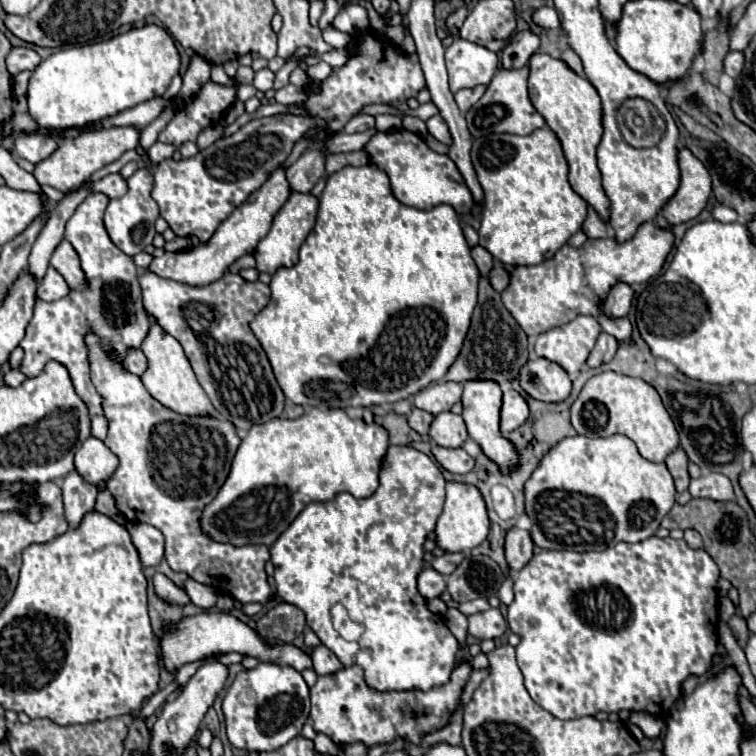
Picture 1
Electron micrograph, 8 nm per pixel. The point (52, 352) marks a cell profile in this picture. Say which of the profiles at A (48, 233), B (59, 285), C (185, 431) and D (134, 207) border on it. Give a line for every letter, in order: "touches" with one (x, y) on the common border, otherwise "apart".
A: touches (73, 213)
B: touches (54, 299)
C: touches (89, 362)
D: touches (109, 235)

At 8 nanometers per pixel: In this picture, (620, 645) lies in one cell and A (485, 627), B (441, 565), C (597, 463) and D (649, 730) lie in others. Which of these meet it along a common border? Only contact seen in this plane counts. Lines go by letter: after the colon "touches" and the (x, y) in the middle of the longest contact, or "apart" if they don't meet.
A: touches (506, 624)
B: apart
C: touches (598, 550)
D: touches (649, 713)

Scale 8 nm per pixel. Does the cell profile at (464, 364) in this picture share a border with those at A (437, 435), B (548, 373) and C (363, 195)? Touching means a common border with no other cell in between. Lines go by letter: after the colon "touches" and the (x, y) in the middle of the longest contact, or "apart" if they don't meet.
A: apart
B: touches (521, 368)
C: touches (467, 330)

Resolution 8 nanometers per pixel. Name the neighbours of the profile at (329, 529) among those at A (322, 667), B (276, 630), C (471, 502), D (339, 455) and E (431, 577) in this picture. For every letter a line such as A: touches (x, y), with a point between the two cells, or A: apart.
A: touches (334, 654)
B: touches (297, 607)
C: touches (442, 505)
D: touches (336, 495)
E: touches (416, 584)

